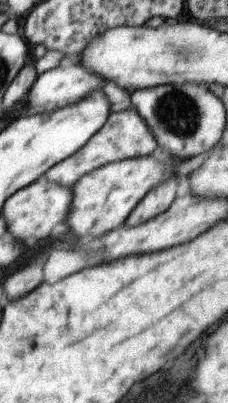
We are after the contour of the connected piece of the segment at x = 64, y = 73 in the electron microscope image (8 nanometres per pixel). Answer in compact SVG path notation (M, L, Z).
M79 64L47 70L36 76L24 97L28 115L52 112L77 103L93 90L101 90L104 82Z

